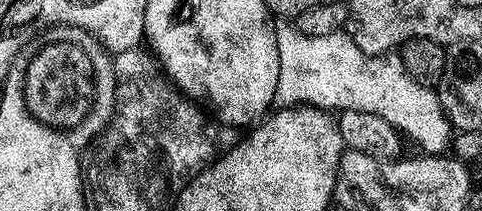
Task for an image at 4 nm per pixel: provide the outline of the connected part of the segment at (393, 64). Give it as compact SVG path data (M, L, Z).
M282 19L274 26L276 47L280 51L280 79L276 83L274 105L289 107L292 105L314 105L327 111L368 111L368 115L380 115L392 127L402 134L407 142L415 141L421 152L426 155L442 155L451 148L452 126L442 110L437 92L431 86L416 83L404 67L401 56L383 55L369 57L350 38L349 32L343 31L332 35L304 35L289 20Z

